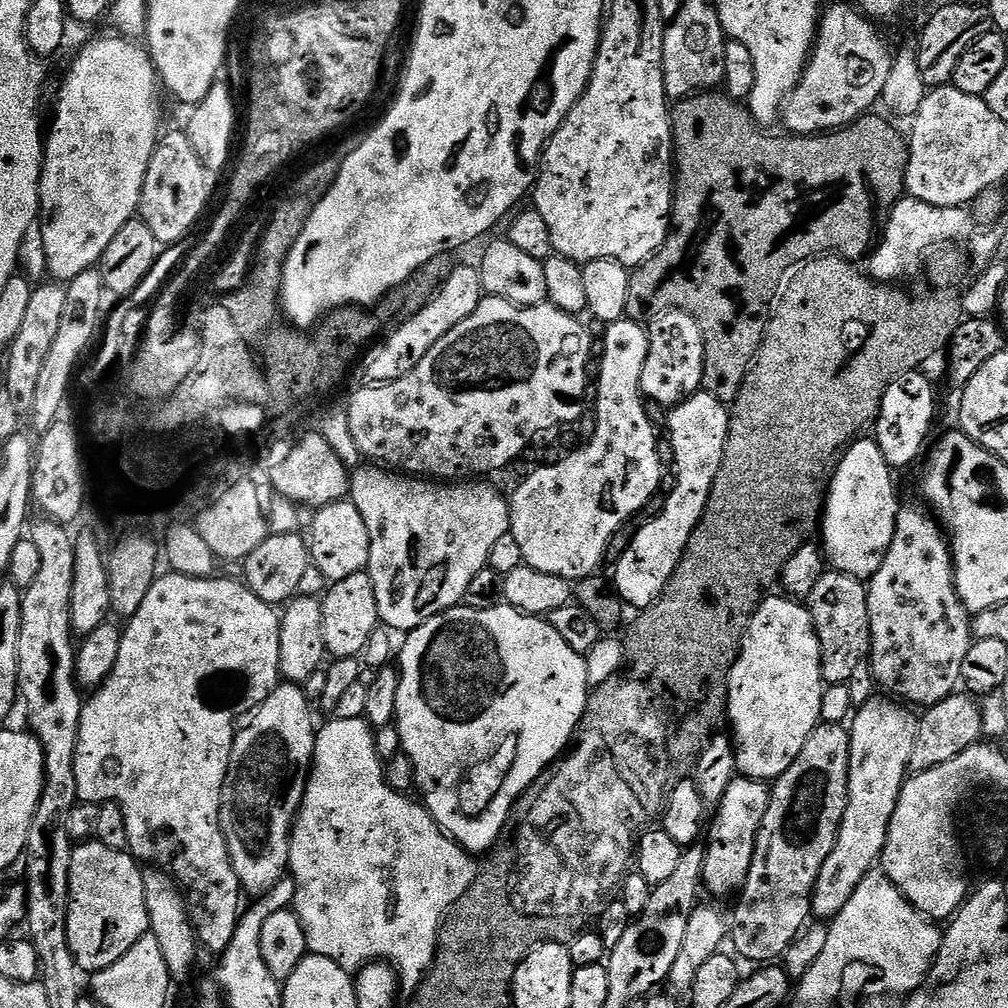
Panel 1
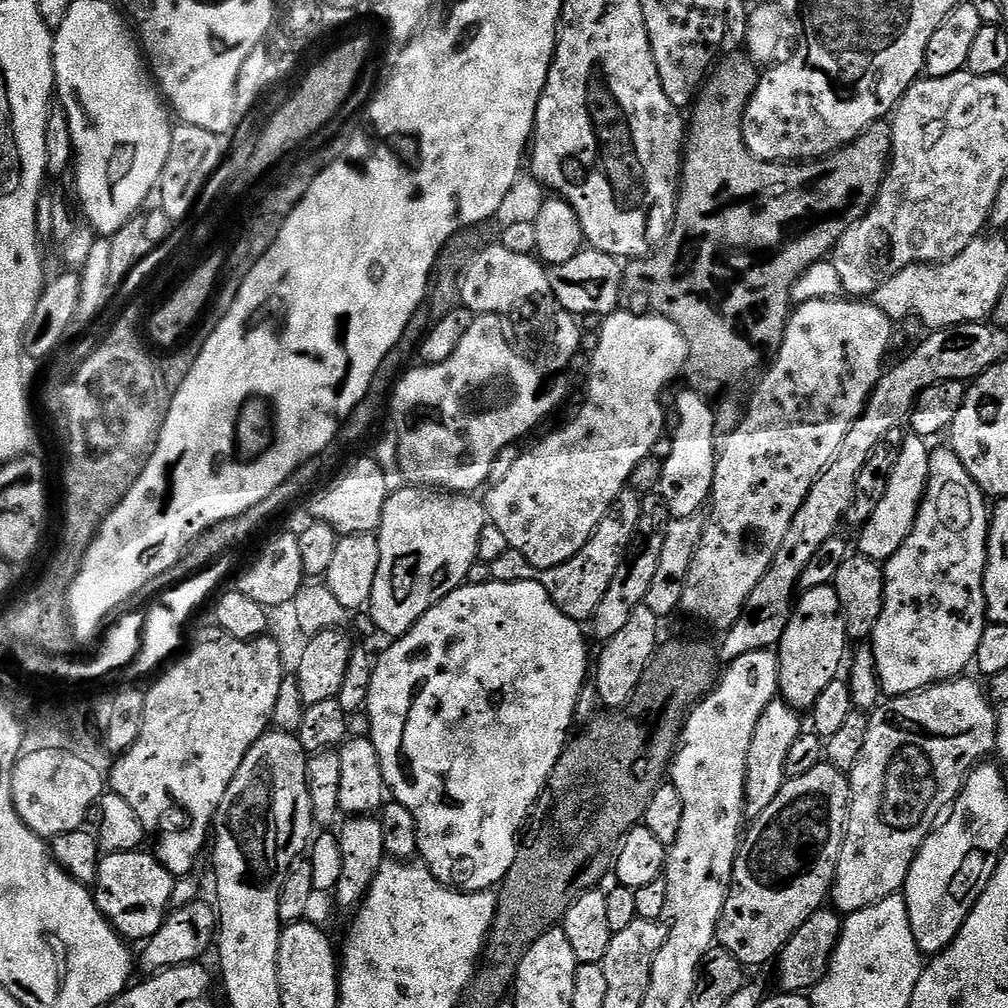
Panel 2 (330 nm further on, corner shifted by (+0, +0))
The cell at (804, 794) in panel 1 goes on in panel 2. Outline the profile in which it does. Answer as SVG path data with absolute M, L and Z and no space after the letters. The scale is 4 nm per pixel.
M825 762L814 766L814 770L810 770L810 774L802 774L793 780L785 779L778 798L774 798L774 802L770 802L770 806L766 806L766 810L762 810L762 814L751 821L752 829L750 829L750 824L743 837L740 850L736 853L736 865L732 868L732 886L728 890L728 897L716 927L715 938L715 943L719 947L725 948L730 954L734 954L734 958L738 958L740 964L751 966L751 964L764 964L767 960L775 961L786 946L786 942L790 942L792 935L802 926L802 922L806 922L806 918L810 918L820 908L825 907L832 890L832 882L836 878L840 851L844 845L844 833L848 827L848 805L851 799L852 785L849 777L845 773L839 772L834 765Z

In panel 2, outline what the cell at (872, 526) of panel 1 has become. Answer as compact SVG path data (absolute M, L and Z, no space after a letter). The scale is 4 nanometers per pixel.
M908 434L904 445L899 445L894 474L890 474L890 486L886 486L886 498L878 502L878 510L874 510L874 514L870 514L868 521L859 529L859 555L883 562L896 553L902 542L906 542L920 512L920 504L924 501L924 492L928 489L931 457L930 444L925 437Z

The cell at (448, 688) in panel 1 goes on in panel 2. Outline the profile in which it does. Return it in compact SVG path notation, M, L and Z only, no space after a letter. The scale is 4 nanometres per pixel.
M515 580L515 581L514 581L514 582L493 582L493 583L491 583L491 584L470 584L470 583L467 583L467 582L465 582L465 583L463 583L463 584L461 584L461 585L460 585L460 587L458 587L458 588L455 588L455 590L453 590L453 592L451 592L451 594L450 594L450 595L448 595L448 596L447 596L447 597L446 597L446 598L442 598L442 599L441 599L441 600L440 600L440 601L439 601L439 602L437 602L437 604L435 604L435 605L434 605L434 607L433 607L433 608L431 608L431 609L430 609L430 610L426 610L426 614L422 614L422 618L418 618L418 622L417 622L417 623L416 623L416 625L414 625L414 627L413 627L413 628L411 628L411 629L410 629L410 631L408 631L408 633L406 633L406 634L405 634L405 635L404 635L404 636L401 636L401 637L399 637L399 638L396 638L396 639L393 639L393 640L392 640L392 641L391 641L391 643L389 643L389 644L392 644L392 645L390 645L390 646L389 646L389 648L388 648L388 649L386 649L386 650L385 650L385 652L384 652L384 653L382 653L382 654L381 654L381 656L380 656L380 661L378 661L378 662L377 662L377 664L376 664L376 661L375 661L375 664L374 664L374 667L373 667L373 668L372 668L372 669L371 669L371 672L370 672L370 679L369 679L369 680L368 680L368 681L367 681L367 684L366 684L366 687L367 687L367 690L368 690L368 698L367 698L367 701L366 701L366 712L367 712L367 708L368 708L368 720L369 720L369 722L370 722L370 723L372 723L372 733L370 733L370 739L371 739L371 742L372 742L372 745L373 745L373 746L374 746L374 747L376 747L376 749L377 749L377 750L378 750L378 758L379 758L379 759L380 759L380 765L381 765L381 766L382 766L382 774L383 774L383 775L384 775L384 783L385 783L385 785L386 785L386 788L387 788L387 791L388 791L388 792L389 792L389 793L390 793L390 796L391 796L391 799L392 799L392 800L393 800L393 801L395 801L395 803L397 803L397 804L401 804L401 805L402 805L402 806L406 806L406 810L410 810L410 814L414 814L414 822L415 822L415 823L416 823L416 825L417 825L417 826L418 826L418 846L419 846L419 847L420 847L420 850L419 850L419 853L418 853L418 856L419 856L419 859L420 859L420 860L421 860L421 861L422 861L422 863L423 863L423 865L424 865L424 867L425 867L425 868L428 868L428 869L430 869L430 870L431 870L431 871L432 871L432 873L433 873L433 874L434 874L434 878L438 878L438 882L442 882L442 883L443 883L443 884L446 884L446 885L448 885L448 887L449 887L449 888L451 888L451 889L453 889L453 890L459 890L459 891L462 891L462 892L486 892L486 891L489 891L489 890L492 890L492 889L495 889L495 888L496 888L496 887L497 887L497 885L499 885L499 884L500 884L500 883L501 883L501 881L503 881L503 878L504 878L504 876L505 876L505 875L506 875L506 873L507 873L507 872L508 872L508 871L509 871L509 870L510 870L510 866L511 866L511 865L512 865L512 863L513 863L513 862L514 862L514 858L515 858L515 857L516 857L516 849L517 849L517 847L518 847L518 841L519 841L519 840L520 840L520 839L521 839L521 836L522 836L522 831L521 831L521 832L520 832L520 827L522 827L522 826L523 826L523 824L524 824L524 823L526 823L526 822L527 822L527 820L528 820L528 815L530 815L530 814L531 814L531 812L532 812L532 807L534 807L534 806L535 806L535 804L536 804L536 799L538 799L538 798L539 798L539 796L540 796L540 799L541 799L541 796L542 796L542 793L543 793L543 792L544 792L544 791L545 791L545 789L547 789L547 786L548 786L548 779L550 779L550 778L551 778L551 777L552 777L552 771L553 771L553 770L554 770L554 766L555 766L555 765L556 765L556 764L557 764L557 763L558 763L558 762L559 762L559 760L560 760L560 755L561 755L561 754L562 754L562 753L564 753L564 749L565 749L565 747L566 747L566 745L567 745L567 744L568 744L568 743L569 743L569 740L570 740L570 735L569 735L569 736L568 736L568 731L570 731L570 730L571 730L571 728L572 728L572 724L573 724L573 725L574 725L574 721L575 721L575 720L576 720L576 703L577 703L577 702L578 702L578 698L579 698L579 697L580 697L580 692L581 692L581 691L582 691L582 689L584 689L584 688L585 688L585 687L586 687L586 681L587 681L587 680L584 680L584 679L586 679L586 678L587 678L587 676L588 676L588 679L589 679L589 676L590 676L590 660L589 660L589 664L588 664L588 644L587 644L587 642L586 642L586 641L584 641L584 632L583 632L583 630L582 630L582 629L580 629L580 628L583 628L583 627L581 627L581 625L580 625L580 624L579 624L579 623L577 623L577 621L575 621L575 620L571 620L571 618L569 618L569 616L567 616L567 615L566 615L566 614L562 614L562 610L558 610L558 606L557 606L557 605L556 605L556 604L555 604L555 602L554 602L554 601L552 601L552 599L551 599L551 598L550 598L550 594L546 594L546 590L545 590L545 589L544 589L544 588L543 588L543 586L541 586L541 585L540 585L540 582L539 582L539 580Z

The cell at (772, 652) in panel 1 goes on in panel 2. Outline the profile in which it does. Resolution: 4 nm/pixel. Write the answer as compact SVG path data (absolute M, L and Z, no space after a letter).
M835 587L809 588L803 595L801 600L799 597L795 601L792 619L788 621L778 645L779 695L797 710L811 710L818 702L818 694L822 694L822 690L841 675L840 667L843 664L845 667L850 641L848 624L844 621L844 611Z

